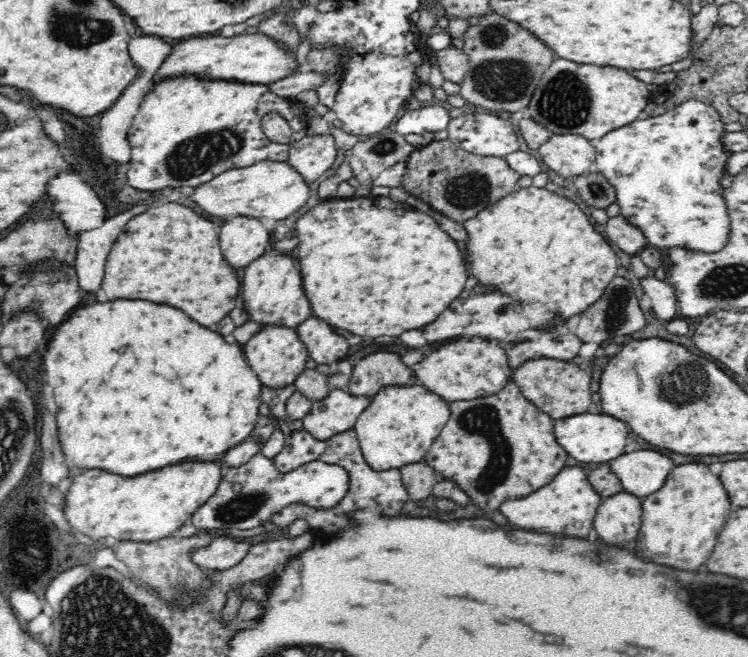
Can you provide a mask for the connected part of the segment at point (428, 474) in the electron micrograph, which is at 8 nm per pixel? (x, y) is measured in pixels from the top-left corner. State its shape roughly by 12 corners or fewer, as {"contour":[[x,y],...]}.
{"contour":[[426,461],[399,471],[409,498],[430,496],[439,479]]}

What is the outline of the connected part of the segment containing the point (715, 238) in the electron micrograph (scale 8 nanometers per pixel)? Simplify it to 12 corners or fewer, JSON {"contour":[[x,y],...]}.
{"contour":[[686,101],[591,141],[647,245],[718,252],[731,154]]}

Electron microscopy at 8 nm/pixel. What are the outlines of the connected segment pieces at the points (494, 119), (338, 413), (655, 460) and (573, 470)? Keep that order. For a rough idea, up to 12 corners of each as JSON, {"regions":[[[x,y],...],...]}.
{"regions":[[[469,108],[447,139],[470,153],[504,158],[520,148],[508,119]],[[346,388],[312,401],[301,418],[318,440],[353,429],[370,404]],[[652,449],[610,461],[622,490],[640,499],[661,489],[675,465]],[[581,467],[499,510],[518,528],[584,538],[602,501]]]}

